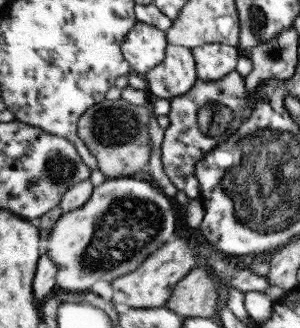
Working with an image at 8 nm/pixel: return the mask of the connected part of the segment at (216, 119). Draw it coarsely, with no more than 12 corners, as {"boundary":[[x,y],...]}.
{"boundary":[[235,70],[170,97],[159,146],[177,190],[199,198],[194,165],[245,121]]}

